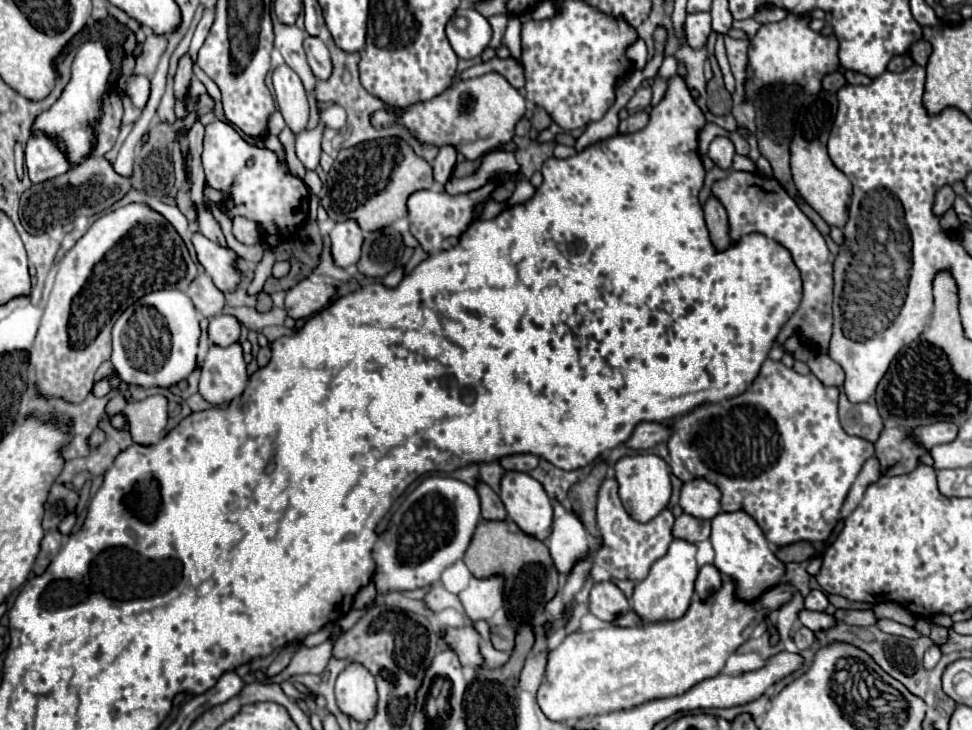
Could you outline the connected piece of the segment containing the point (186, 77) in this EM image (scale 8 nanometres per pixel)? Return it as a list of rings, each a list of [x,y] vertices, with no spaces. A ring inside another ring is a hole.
[[[183,55],[179,59],[179,67],[177,67],[177,73],[175,73],[175,95],[177,97],[187,97],[187,87],[189,87],[189,81],[193,77],[191,67],[193,67],[191,57]]]

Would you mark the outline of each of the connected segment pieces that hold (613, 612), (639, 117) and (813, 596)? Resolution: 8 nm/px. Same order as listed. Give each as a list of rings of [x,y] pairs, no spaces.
[[[607,581],[607,583],[593,583],[591,595],[589,595],[589,609],[601,621],[611,623],[621,613],[627,613],[631,607],[627,597],[621,593],[621,589],[615,583]]]
[[[639,111],[635,115],[629,115],[625,121],[621,121],[619,131],[621,133],[633,133],[637,129],[643,129],[647,125],[647,121],[649,121],[649,113],[647,111]]]
[[[811,591],[805,597],[805,609],[809,609],[809,611],[825,611],[827,605],[829,605],[829,601],[823,591]]]

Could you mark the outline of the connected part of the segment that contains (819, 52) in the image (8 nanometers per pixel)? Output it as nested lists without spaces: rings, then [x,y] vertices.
[[[793,13],[787,15],[787,19],[777,23],[763,25],[749,45],[749,81],[747,89],[759,91],[763,85],[771,83],[797,83],[807,93],[819,93],[821,91],[821,79],[827,73],[833,73],[839,69],[839,57],[837,57],[837,37],[821,35],[809,29],[809,19],[801,19]]]

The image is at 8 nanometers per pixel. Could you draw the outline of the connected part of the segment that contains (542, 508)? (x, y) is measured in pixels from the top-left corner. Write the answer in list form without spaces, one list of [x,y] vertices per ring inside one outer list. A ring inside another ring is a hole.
[[[507,471],[501,479],[501,501],[513,523],[529,537],[545,541],[551,533],[553,503],[529,473]]]

